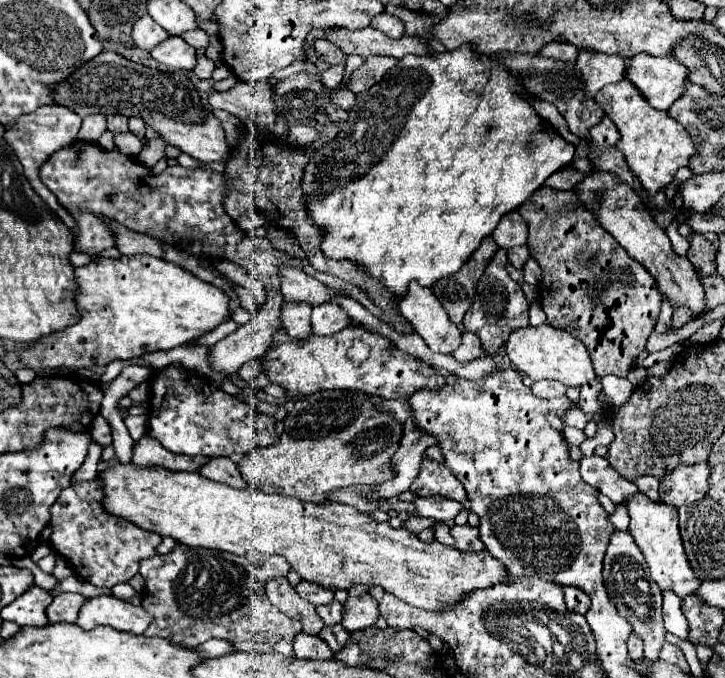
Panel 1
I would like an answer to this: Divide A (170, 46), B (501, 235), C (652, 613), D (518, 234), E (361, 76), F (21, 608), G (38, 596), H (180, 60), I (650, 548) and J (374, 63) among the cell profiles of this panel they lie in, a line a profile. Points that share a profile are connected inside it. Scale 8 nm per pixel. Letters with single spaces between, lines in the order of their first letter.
A H
B D
C
E J
F G
I

